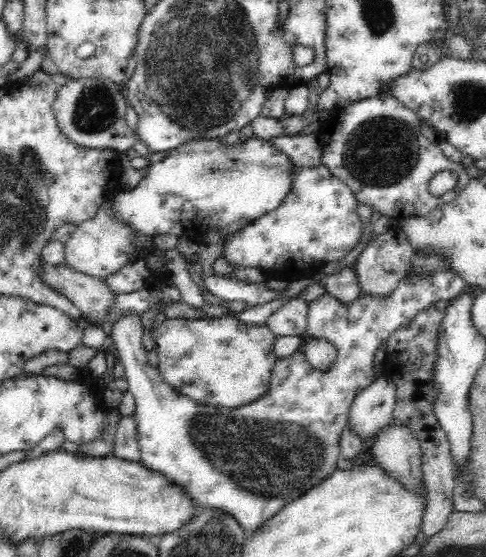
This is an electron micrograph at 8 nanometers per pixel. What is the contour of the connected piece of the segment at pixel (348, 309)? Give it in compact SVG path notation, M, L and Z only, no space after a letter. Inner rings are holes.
M437 269L429 274L421 270L419 273L421 276L415 276L410 270L393 296L385 300L360 296L350 305L341 305L335 298L327 296L309 303L308 328L314 334L321 334L335 347L336 362L327 371L317 371L301 353L277 359L270 372L269 390L257 400L237 408L195 402L165 382L158 368L148 362L139 315L121 315L113 324L111 338L124 365L128 391L135 403L132 416L136 423L141 463L154 472L164 474L169 482L179 485L191 496L198 510L209 508L223 511L233 517L246 534L257 530L283 506L301 498L302 494L338 469L339 441L343 428L348 425L350 406L354 398L377 377L374 353L379 344L384 344L389 338L388 334L403 323L408 323L420 310L438 301L451 301L468 289L465 280L451 270Z

